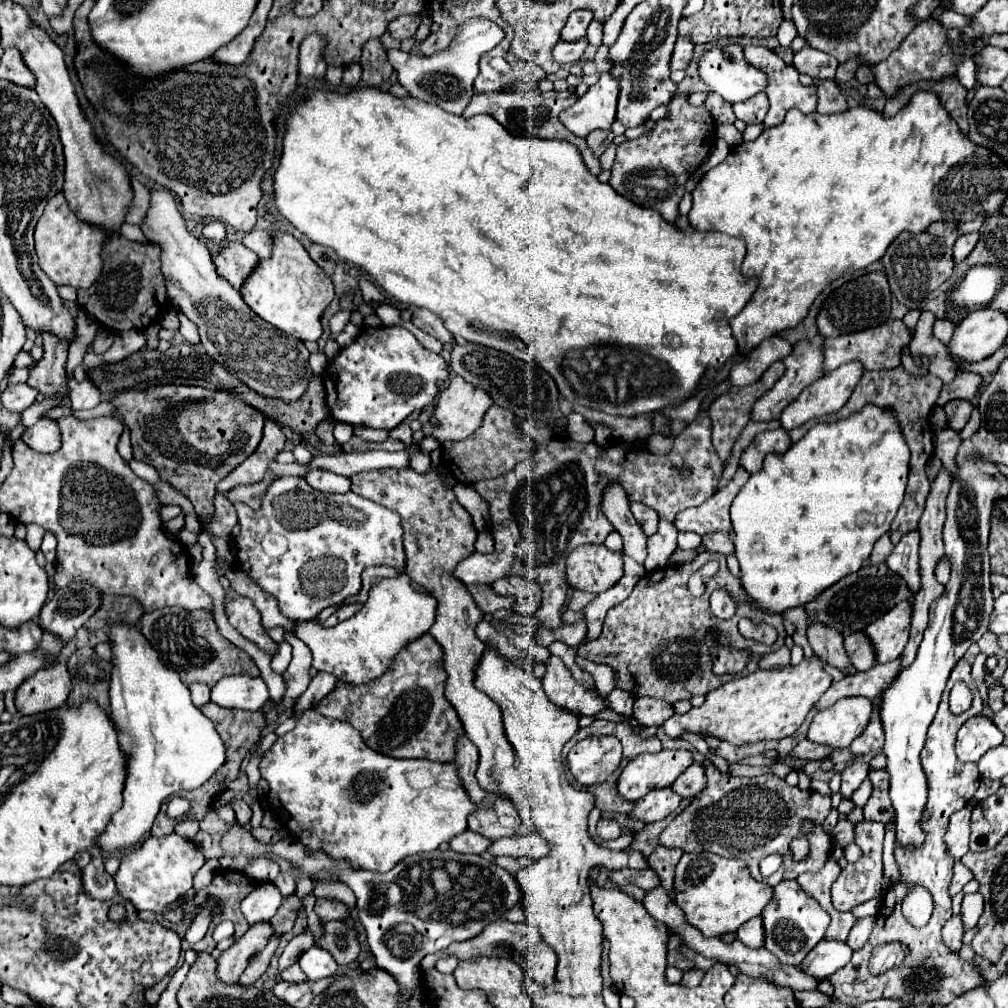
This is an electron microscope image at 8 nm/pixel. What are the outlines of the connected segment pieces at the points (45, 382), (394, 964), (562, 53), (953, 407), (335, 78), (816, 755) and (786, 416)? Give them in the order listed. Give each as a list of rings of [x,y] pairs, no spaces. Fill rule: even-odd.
[[[41,333],[43,335],[43,345],[45,345],[45,355],[43,359],[31,369],[27,385],[37,387],[43,395],[51,395],[55,391],[65,393],[65,363],[67,363],[67,349],[69,341],[67,339],[57,339],[53,333]]]
[[[233,821],[231,829],[221,837],[221,851],[223,855],[243,855],[247,859],[283,857],[309,877],[325,875],[351,887],[357,897],[357,917],[367,931],[367,941],[377,959],[377,967],[397,981],[401,1003],[407,1003],[413,997],[419,981],[419,963],[425,955],[437,953],[451,943],[477,937],[489,923],[505,919],[505,913],[521,901],[519,885],[509,871],[481,855],[463,855],[451,849],[445,853],[417,853],[399,861],[391,871],[379,873],[355,867],[347,859],[337,861],[325,851],[309,851],[295,839],[281,839],[269,845],[261,843],[251,831]],[[395,945],[399,945],[403,953],[395,953]]]
[[[581,39],[581,41],[573,41],[573,43],[565,43],[565,41],[559,41],[555,47],[553,47],[553,61],[557,61],[559,65],[565,65],[565,63],[577,63],[581,57],[583,57],[583,51],[587,47],[587,39]]]
[[[955,399],[955,401],[949,401],[945,407],[945,413],[947,413],[947,419],[949,419],[949,427],[955,429],[955,431],[961,431],[969,417],[971,417],[971,411],[975,409],[971,401],[963,401],[963,399]]]
[[[330,65],[327,68],[325,78],[330,86],[337,88],[341,84],[342,76],[343,67]]]
[[[803,739],[793,751],[791,755],[801,757],[801,759],[811,759],[811,761],[821,761],[821,757],[831,755],[835,749],[831,749],[829,745],[821,745],[821,743],[813,743],[809,739]]]
[[[851,361],[851,363],[845,363],[845,365],[841,365],[841,367],[833,369],[833,371],[827,371],[827,373],[825,373],[823,377],[819,377],[815,383],[811,383],[809,387],[805,387],[805,389],[801,391],[801,395],[799,395],[791,405],[787,405],[787,407],[783,409],[783,413],[781,413],[781,425],[783,425],[787,431],[791,431],[793,427],[799,427],[799,425],[803,425],[805,421],[809,421],[809,419],[813,419],[813,417],[839,411],[839,409],[847,403],[849,395],[853,393],[855,385],[857,385],[859,379],[863,377],[863,373],[865,373],[865,369],[863,369],[861,361]]]

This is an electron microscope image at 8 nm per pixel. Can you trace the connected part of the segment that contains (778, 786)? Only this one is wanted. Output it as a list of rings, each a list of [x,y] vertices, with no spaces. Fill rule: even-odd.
[[[709,763],[707,765],[707,787],[691,801],[691,805],[679,813],[667,829],[659,835],[659,843],[665,847],[679,847],[685,853],[701,853],[711,851],[721,857],[739,857],[749,865],[751,875],[757,881],[777,885],[785,879],[795,879],[801,873],[817,873],[827,863],[833,839],[823,829],[815,829],[815,833],[807,835],[809,855],[803,861],[795,861],[791,855],[791,841],[799,837],[799,823],[803,819],[813,819],[817,825],[823,825],[827,811],[831,809],[831,797],[821,795],[815,789],[801,791],[799,787],[791,787],[785,779],[767,773],[759,777],[723,777],[719,769]],[[769,853],[785,855],[783,865],[771,877],[763,877],[759,873],[759,863]]]

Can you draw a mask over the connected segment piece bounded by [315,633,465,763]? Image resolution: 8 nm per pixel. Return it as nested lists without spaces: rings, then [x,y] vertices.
[[[425,633],[409,641],[397,653],[391,669],[381,677],[363,685],[337,681],[335,689],[321,699],[315,711],[325,717],[349,721],[361,733],[365,745],[377,753],[395,759],[429,759],[445,763],[455,759],[455,745],[465,733],[455,707],[443,695],[445,681],[443,649]]]

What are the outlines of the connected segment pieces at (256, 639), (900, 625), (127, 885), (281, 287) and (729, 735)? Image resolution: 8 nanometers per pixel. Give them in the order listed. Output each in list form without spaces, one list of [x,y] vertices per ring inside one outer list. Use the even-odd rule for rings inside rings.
[[[227,589],[227,617],[229,623],[251,643],[255,643],[263,653],[269,657],[277,655],[277,643],[267,635],[265,627],[261,625],[259,611],[253,609],[253,603],[247,597],[237,595],[235,591]]]
[[[903,601],[865,627],[867,637],[871,637],[871,643],[875,645],[877,663],[893,661],[903,653],[911,631],[911,609],[913,603]]]
[[[171,833],[165,837],[147,837],[143,843],[125,849],[119,861],[119,869],[113,875],[117,893],[131,901],[137,911],[161,913],[169,903],[177,901],[193,887],[193,875],[203,867],[205,857],[193,841]]]
[[[275,233],[273,239],[275,247],[271,259],[261,261],[259,269],[251,273],[247,285],[241,289],[241,295],[263,321],[301,341],[317,341],[323,333],[321,315],[333,299],[333,283],[309,259],[307,251],[295,237]]]
[[[817,655],[803,659],[799,665],[783,665],[775,669],[757,669],[747,677],[737,677],[707,693],[701,707],[693,707],[685,715],[673,715],[665,721],[665,733],[679,737],[681,729],[693,733],[707,731],[719,739],[727,739],[735,745],[753,743],[759,739],[781,739],[793,735],[819,697],[833,683],[831,675],[825,673],[825,661]]]

